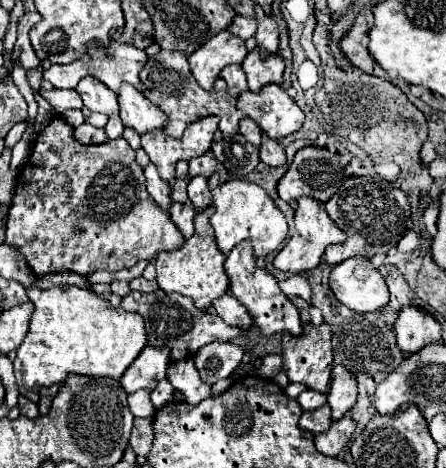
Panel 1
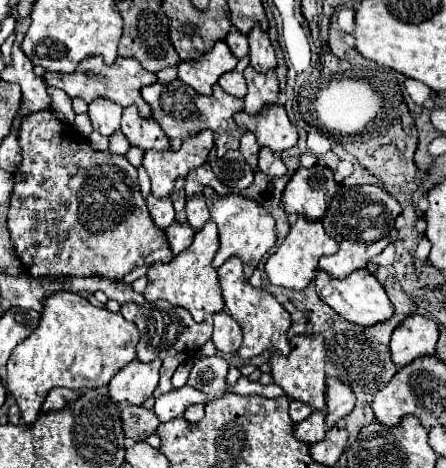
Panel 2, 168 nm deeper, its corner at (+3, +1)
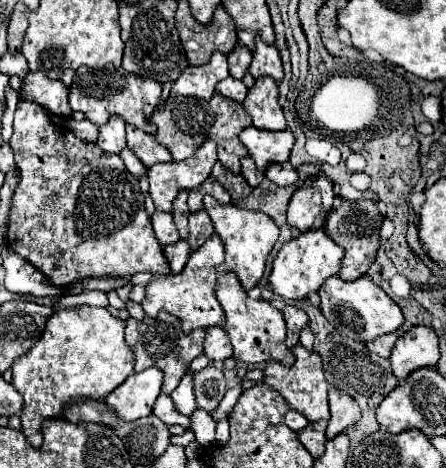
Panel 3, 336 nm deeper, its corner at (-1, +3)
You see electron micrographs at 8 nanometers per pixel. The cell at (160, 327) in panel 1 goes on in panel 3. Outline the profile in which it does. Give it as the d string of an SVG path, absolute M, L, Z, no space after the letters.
M159 313L159 317L155 317L155 319L145 317L141 321L129 317L127 329L125 329L125 341L135 355L135 371L139 373L147 367L159 367L163 371L161 393L165 393L165 395L171 395L175 391L181 377L187 373L191 361L199 353L203 353L203 339L205 339L203 329L195 329L193 333L185 335L181 331L181 321L169 313Z

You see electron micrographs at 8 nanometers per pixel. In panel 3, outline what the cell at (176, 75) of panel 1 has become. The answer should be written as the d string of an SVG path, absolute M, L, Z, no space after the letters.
M215 93L211 101L195 99L195 97L169 97L163 111L155 111L151 123L157 127L157 141L165 145L173 157L173 161L183 161L193 157L193 151L201 147L205 139L213 139L219 149L219 161L231 173L239 173L239 161L247 155L245 145L239 141L239 133L245 127L251 127L243 105L225 99L223 95Z

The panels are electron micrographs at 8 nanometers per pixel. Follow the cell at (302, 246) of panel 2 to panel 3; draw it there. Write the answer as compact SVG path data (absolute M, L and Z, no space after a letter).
M323 229L301 233L297 239L287 241L273 259L273 271L269 275L271 291L283 299L305 299L309 293L317 293L327 277L339 275L343 255L345 251Z

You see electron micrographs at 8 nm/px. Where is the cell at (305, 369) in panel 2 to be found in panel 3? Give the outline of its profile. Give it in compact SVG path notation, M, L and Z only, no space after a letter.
M297 345L293 349L293 355L295 355L295 365L293 367L283 367L281 363L277 361L269 361L267 367L263 369L263 381L275 389L277 393L281 393L281 397L285 397L289 409L305 415L311 423L313 421L319 421L319 419L329 419L329 405L327 405L327 389L329 389L329 383L323 375L323 369L321 369L321 357L313 351L307 351L303 349L301 345Z

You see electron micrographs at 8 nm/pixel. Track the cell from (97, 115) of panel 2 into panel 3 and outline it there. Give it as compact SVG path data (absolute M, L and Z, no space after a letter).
M111 117L109 123L99 127L99 139L97 145L105 151L105 153L113 153L119 155L125 147L125 121L121 121L121 117Z

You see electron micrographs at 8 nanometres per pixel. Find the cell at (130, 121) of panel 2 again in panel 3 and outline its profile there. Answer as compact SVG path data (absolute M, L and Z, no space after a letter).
M131 125L127 127L127 147L145 163L145 167L171 161L171 153L163 145L157 143L155 135L143 133Z

